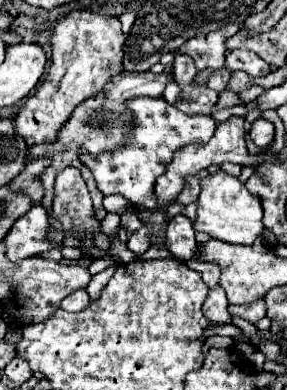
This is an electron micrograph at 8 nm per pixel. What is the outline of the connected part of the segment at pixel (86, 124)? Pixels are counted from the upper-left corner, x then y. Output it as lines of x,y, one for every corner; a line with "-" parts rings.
150,70
148,72
122,72
118,76
112,76
110,82
108,82
108,90
100,92
100,96
94,96
94,98
88,98
84,100
80,106
74,108
72,116
64,122
64,126
60,128
60,134
58,138
52,142
52,144
38,144
38,146
30,146
28,148
28,158
26,162
32,162
32,158
48,158
50,160
50,166
44,168
42,172
42,186
46,190
44,194
44,204
46,208
50,210
50,204
52,204
52,196
54,196
54,178
66,168
66,166
76,166
80,168
84,180
86,180
86,186
90,190
90,196
92,196
92,202
94,202
94,214
98,220
102,220
106,216
106,210
102,206
102,198
104,194
96,188
96,182
92,178
92,172
82,164
80,160
80,150
86,150
88,154
96,156
96,154
102,154
102,152
114,152
118,150
122,144
124,144
124,136
128,132
132,132
134,128
134,112
128,108
128,100
132,98
138,98
138,96
152,96
152,98
162,98
164,96
164,88
168,86
168,82
174,80
174,74
152,74

